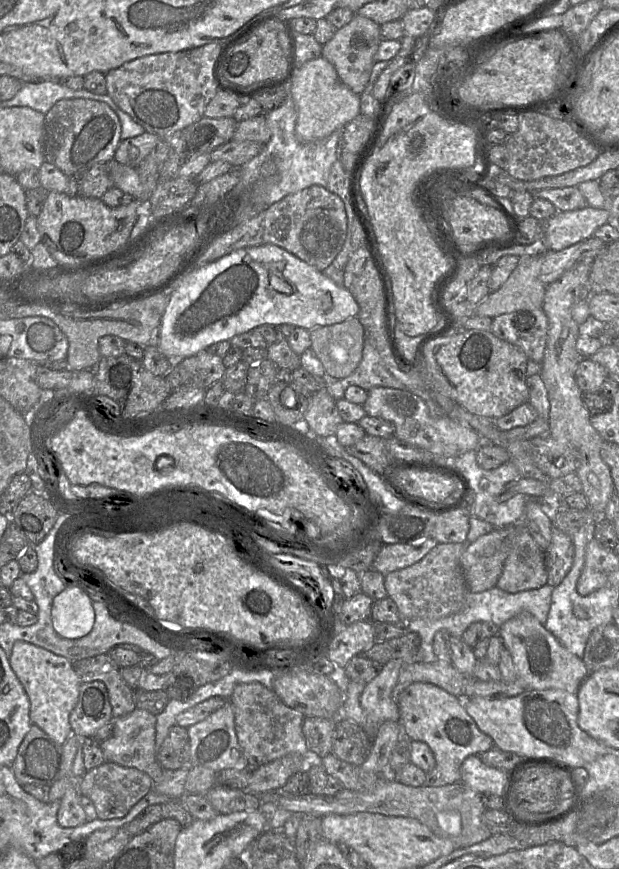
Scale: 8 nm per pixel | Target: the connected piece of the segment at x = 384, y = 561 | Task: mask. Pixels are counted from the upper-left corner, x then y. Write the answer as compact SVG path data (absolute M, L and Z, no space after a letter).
M432 537L407 544L383 545L373 562L372 569L385 576L396 570L407 568L421 561L437 545L438 542Z

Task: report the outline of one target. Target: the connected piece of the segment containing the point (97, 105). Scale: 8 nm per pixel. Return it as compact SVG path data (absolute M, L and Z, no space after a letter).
M85 98L61 99L45 114L45 160L53 163L67 176L87 171L95 164L112 161L120 141L120 120L104 102Z

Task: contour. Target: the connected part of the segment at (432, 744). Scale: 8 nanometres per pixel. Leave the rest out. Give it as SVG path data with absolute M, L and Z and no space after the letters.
M414 682L407 686L398 696L398 708L403 735L408 740L426 743L435 757L435 767L426 773L423 786L438 787L461 782L463 761L495 747L493 739L483 733L467 713L463 700L433 684Z

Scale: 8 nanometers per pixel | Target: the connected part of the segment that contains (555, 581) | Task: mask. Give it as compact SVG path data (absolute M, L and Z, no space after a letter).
M552 524L551 544L544 553L547 584L555 587L562 582L573 565L574 545L570 536Z

